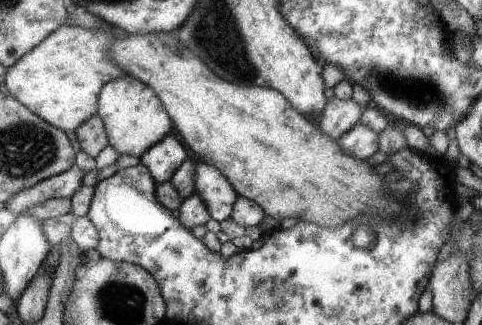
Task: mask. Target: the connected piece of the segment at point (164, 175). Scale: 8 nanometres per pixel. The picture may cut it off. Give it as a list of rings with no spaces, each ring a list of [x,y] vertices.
[[[170,133],[160,143],[150,147],[139,158],[139,164],[145,165],[158,183],[165,183],[173,178],[181,164],[186,162],[186,158],[186,148],[180,144],[176,133]]]

